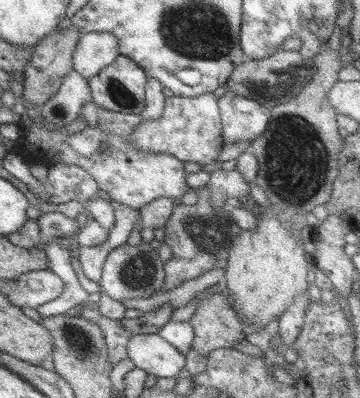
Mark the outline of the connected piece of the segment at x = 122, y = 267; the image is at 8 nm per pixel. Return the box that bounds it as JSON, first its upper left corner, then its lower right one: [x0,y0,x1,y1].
[97,239,165,302]

